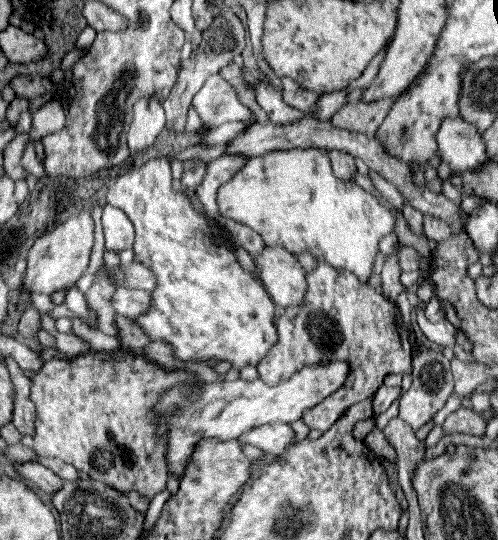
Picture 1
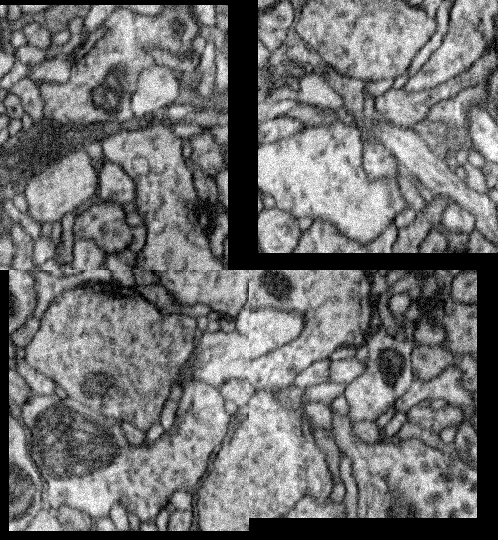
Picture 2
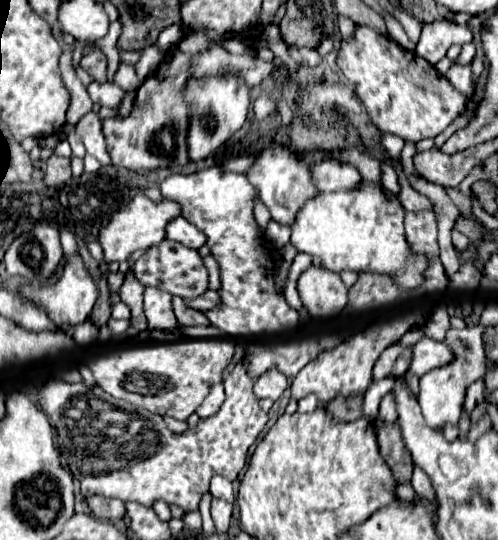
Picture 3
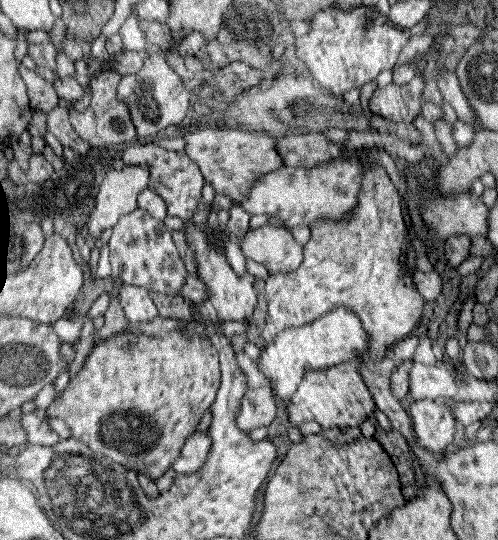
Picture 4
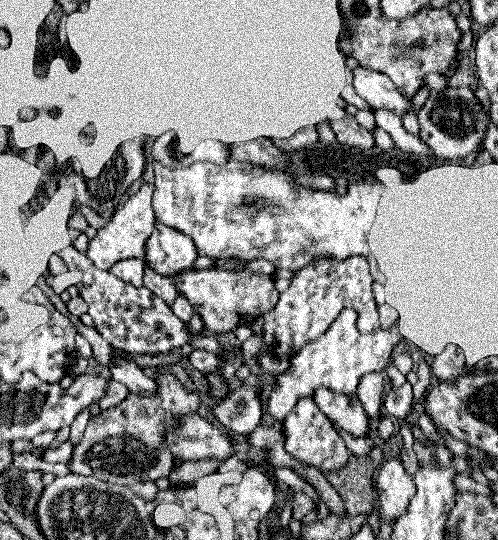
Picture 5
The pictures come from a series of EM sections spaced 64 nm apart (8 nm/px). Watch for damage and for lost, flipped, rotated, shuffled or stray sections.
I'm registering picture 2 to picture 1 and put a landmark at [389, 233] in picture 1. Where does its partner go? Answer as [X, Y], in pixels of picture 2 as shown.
[408, 216]

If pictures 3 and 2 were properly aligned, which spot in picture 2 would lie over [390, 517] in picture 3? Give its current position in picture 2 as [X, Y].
[320, 502]

